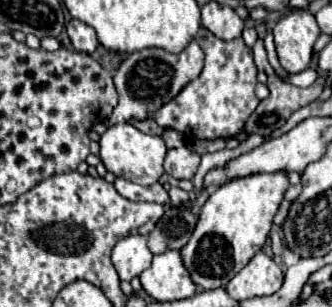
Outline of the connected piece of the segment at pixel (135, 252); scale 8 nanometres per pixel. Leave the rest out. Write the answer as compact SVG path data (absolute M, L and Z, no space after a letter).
M139 233L123 237L111 253L111 261L123 281L131 281L143 273L151 265L151 259L153 253L147 247L147 239Z

